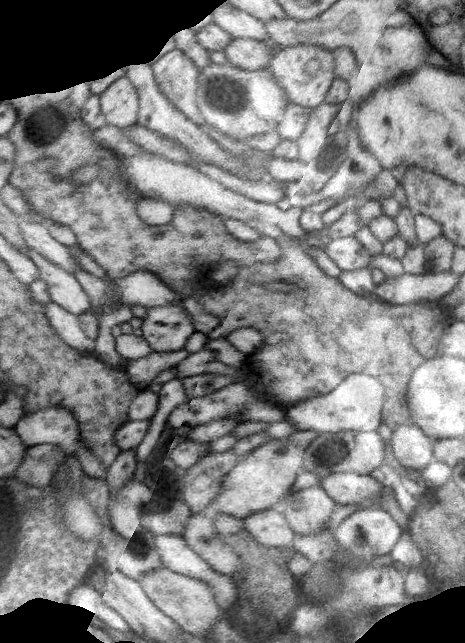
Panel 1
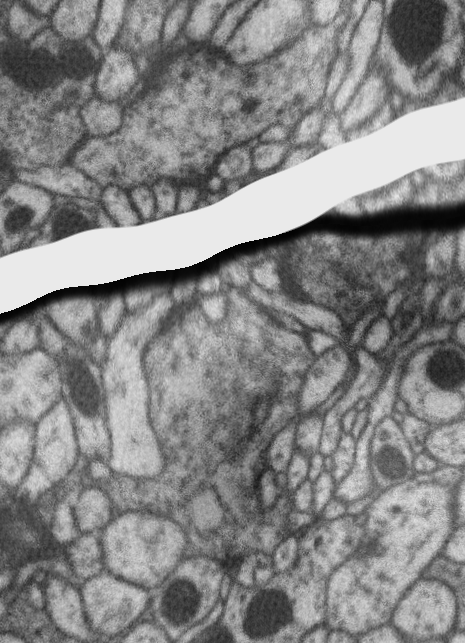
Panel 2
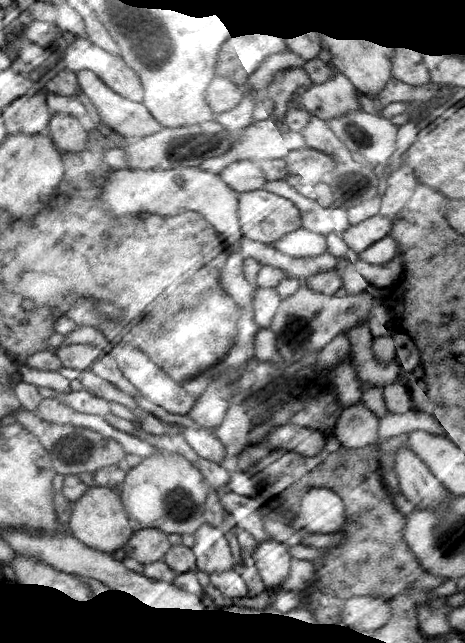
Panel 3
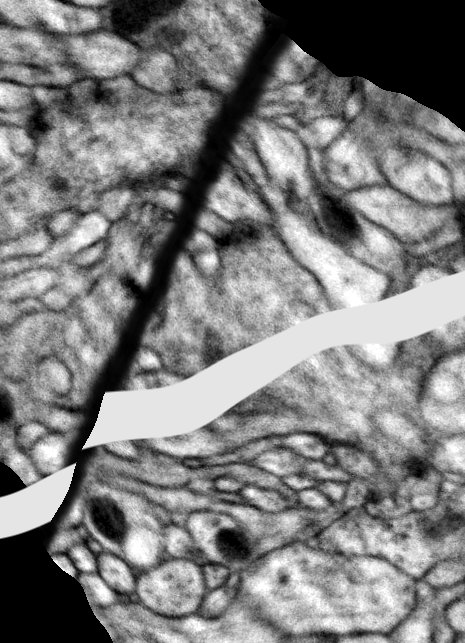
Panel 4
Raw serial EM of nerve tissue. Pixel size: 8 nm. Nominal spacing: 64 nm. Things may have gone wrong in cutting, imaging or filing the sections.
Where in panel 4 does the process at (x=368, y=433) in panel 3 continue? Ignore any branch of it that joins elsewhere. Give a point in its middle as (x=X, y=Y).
(x=74, y=282)

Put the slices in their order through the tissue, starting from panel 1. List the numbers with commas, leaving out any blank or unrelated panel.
1, 4, 2, 3

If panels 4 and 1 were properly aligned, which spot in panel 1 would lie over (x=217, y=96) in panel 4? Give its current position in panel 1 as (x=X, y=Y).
(x=99, y=475)

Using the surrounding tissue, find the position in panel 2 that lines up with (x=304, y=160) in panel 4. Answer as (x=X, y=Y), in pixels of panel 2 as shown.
(x=61, y=329)

